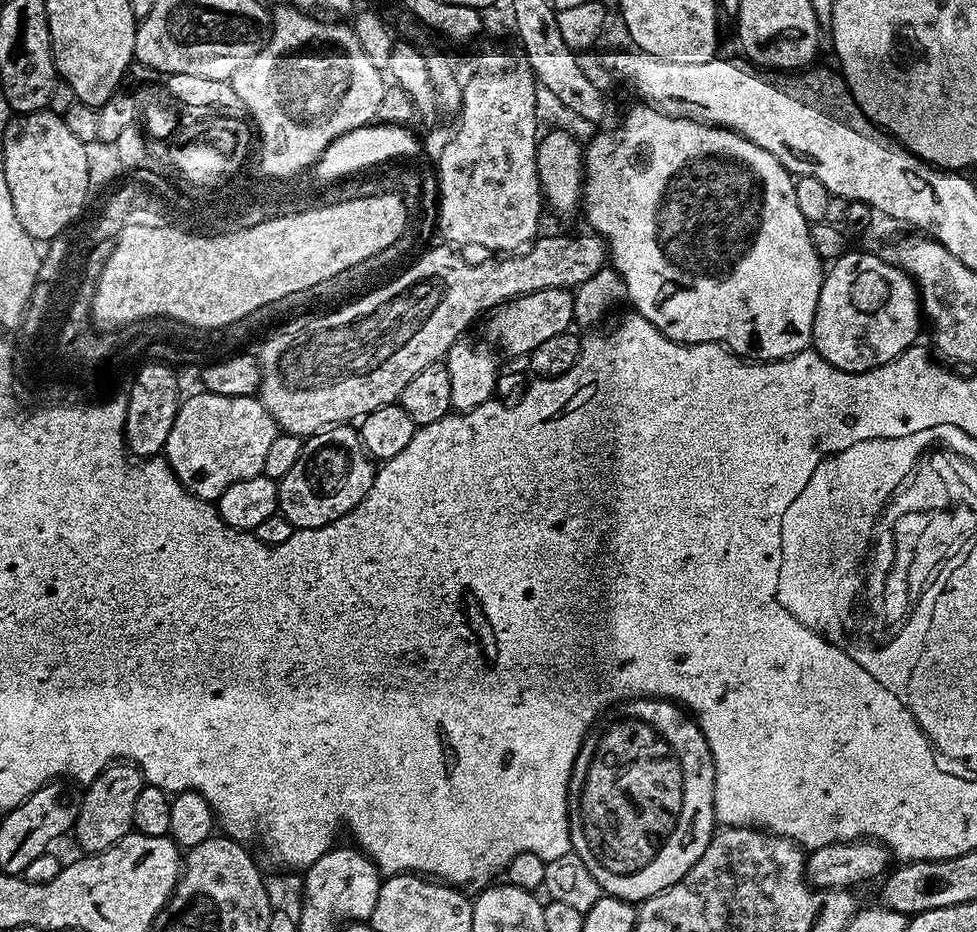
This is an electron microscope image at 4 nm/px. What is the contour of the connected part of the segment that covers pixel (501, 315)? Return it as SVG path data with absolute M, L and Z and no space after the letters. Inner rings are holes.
M567 288L538 290L534 294L517 296L516 299L492 309L487 320L488 336L493 340L491 343L501 353L502 351L509 352L512 356L524 358L546 338L551 338L559 332L569 331L570 324L568 323L574 320L574 296Z

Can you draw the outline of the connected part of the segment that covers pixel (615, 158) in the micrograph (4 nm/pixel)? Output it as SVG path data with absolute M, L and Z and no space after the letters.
M636 102L636 105L629 110L621 122L620 128L613 127L611 130L600 130L596 137L593 138L582 152L582 212L584 208L584 216L588 219L588 224L593 233L599 236L606 245L607 255L610 257L610 264L616 267L618 275L624 279L624 288L628 291L628 296L632 299L632 304L639 315L645 316L658 331L666 338L670 338L679 344L722 344L729 352L736 353L737 356L743 356L753 362L763 362L765 360L785 360L788 356L797 356L800 352L805 351L812 342L812 327L814 326L814 314L818 306L818 294L820 287L826 275L825 265L822 263L820 255L814 250L814 242L812 241L812 230L806 218L802 218L802 210L798 210L798 201L794 198L794 190L796 189L796 180L792 173L787 172L782 166L782 162L778 162L778 158L774 158L774 154L770 154L770 150L762 150L762 146L758 146L754 142L750 142L742 134L731 132L729 128L717 128L715 124L703 124L697 120L690 120L686 116L667 116L665 112L660 112L657 108L649 106L644 102Z

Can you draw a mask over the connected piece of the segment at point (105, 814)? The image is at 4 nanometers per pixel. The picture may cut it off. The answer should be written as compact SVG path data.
M117 762L101 770L98 778L94 778L92 783L83 789L80 797L74 837L76 836L77 842L80 843L81 853L91 854L106 850L133 831L134 801L138 799L138 794L142 794L144 787L144 776L134 764Z

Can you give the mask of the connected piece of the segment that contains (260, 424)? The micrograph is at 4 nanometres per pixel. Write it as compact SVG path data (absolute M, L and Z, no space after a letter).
M203 390L197 392L197 396L192 396L189 400L187 397L181 403L174 418L174 430L170 430L170 438L166 438L163 455L187 492L215 502L220 499L226 486L234 486L234 482L242 482L263 473L266 454L278 435L278 429L274 418L256 396L223 396Z

